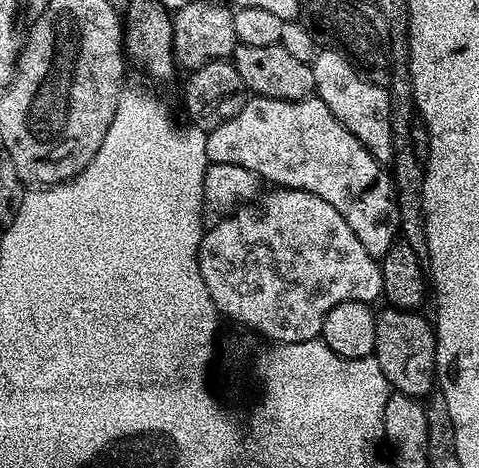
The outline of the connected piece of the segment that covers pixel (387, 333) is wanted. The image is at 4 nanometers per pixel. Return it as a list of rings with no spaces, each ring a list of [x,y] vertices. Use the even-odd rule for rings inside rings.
[[[384,308],[375,315],[377,324],[377,340],[374,357],[381,364],[381,372],[385,372],[385,380],[392,391],[407,394],[411,398],[426,399],[436,389],[435,327],[430,321],[422,318],[414,310],[396,310]]]

